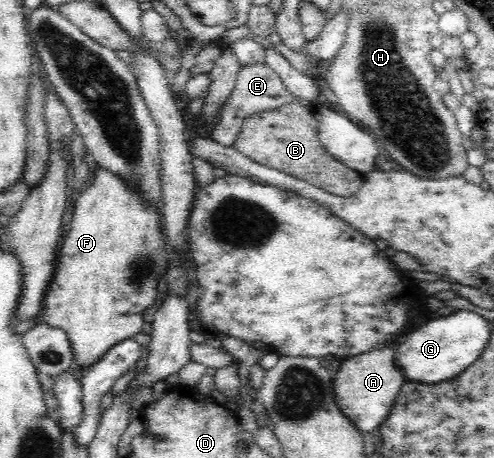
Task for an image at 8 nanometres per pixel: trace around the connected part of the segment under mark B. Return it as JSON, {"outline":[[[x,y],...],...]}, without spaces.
{"outline":[[[292,102],[274,111],[260,111],[248,117],[238,133],[234,147],[260,165],[270,166],[307,181],[328,193],[340,197],[354,195],[363,184],[363,174],[349,169],[326,151],[318,137],[314,109]]]}

